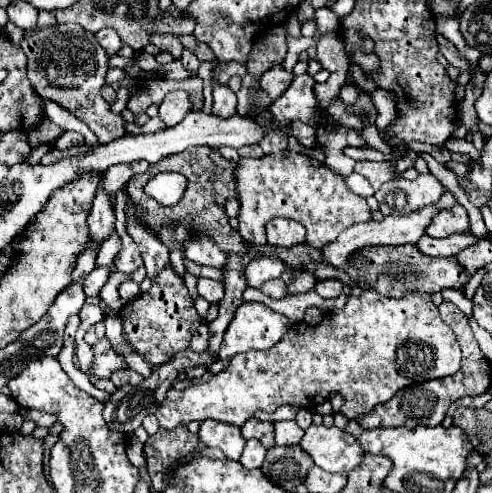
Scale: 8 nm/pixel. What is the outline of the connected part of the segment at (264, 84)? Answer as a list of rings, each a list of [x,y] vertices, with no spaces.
[[[275,65],[259,79],[259,87],[271,97],[271,101],[275,101],[285,93],[285,89],[291,85],[291,81],[293,81],[293,73],[285,71],[281,65]]]

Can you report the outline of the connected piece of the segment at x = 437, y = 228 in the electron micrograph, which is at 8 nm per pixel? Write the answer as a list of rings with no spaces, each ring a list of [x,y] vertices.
[[[455,205],[453,209],[439,213],[427,227],[427,235],[431,237],[449,237],[455,233],[469,233],[469,231],[471,231],[469,215],[463,205]]]

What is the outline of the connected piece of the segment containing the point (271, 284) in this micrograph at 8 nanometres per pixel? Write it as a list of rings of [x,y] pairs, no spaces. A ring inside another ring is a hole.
[[[283,279],[267,281],[267,283],[261,287],[261,291],[263,291],[265,295],[273,297],[273,299],[283,299],[283,297],[287,297],[287,285],[285,285]]]

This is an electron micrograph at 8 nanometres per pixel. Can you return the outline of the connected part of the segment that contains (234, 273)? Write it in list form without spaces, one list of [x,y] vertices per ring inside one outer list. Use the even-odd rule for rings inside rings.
[[[237,255],[227,257],[227,269],[223,271],[223,275],[225,275],[225,297],[223,297],[223,301],[219,303],[219,317],[209,323],[209,331],[211,331],[209,349],[211,349],[213,353],[219,351],[223,333],[225,333],[227,325],[231,323],[231,319],[233,319],[233,315],[235,315],[235,309],[243,303],[241,293],[243,293],[243,289],[247,287],[243,269],[245,269],[245,265],[247,265],[249,261],[251,261],[249,257],[237,257]]]

